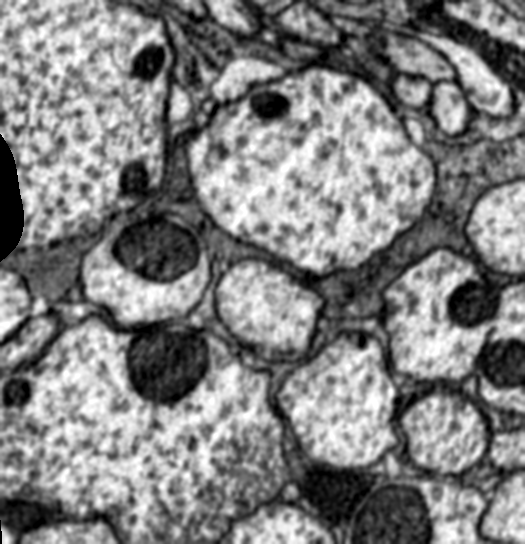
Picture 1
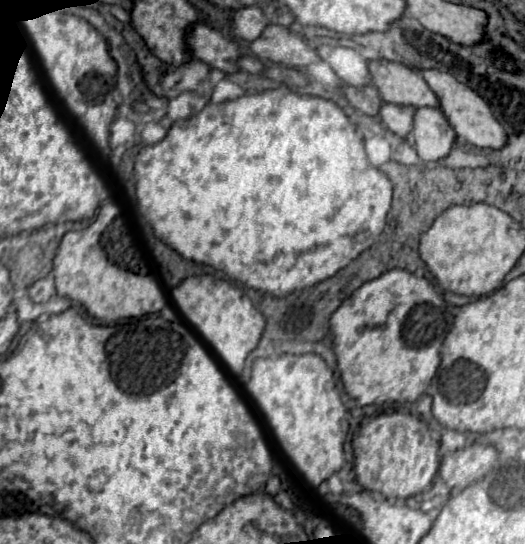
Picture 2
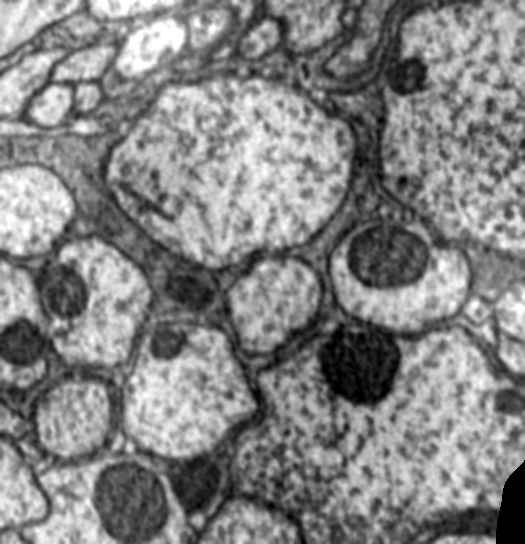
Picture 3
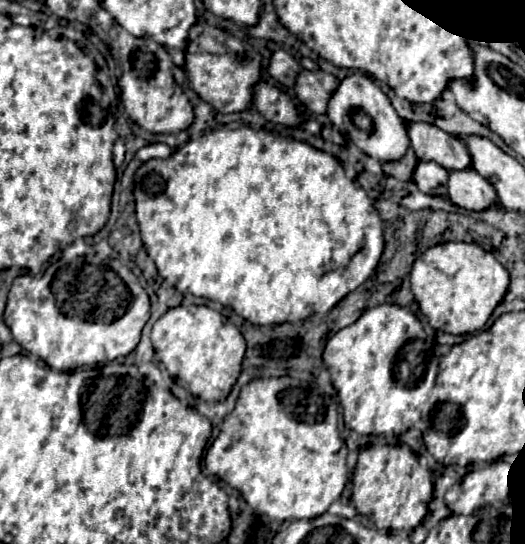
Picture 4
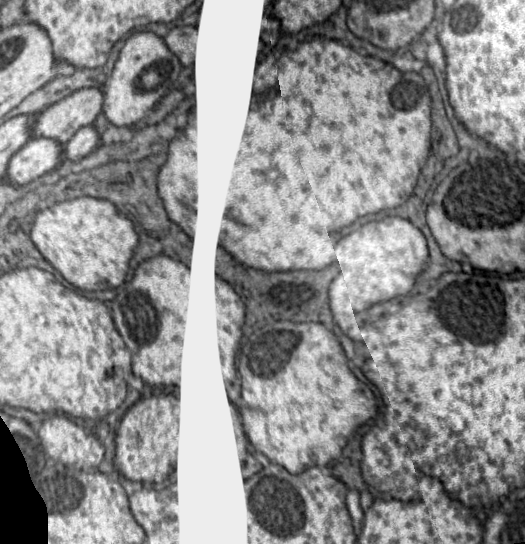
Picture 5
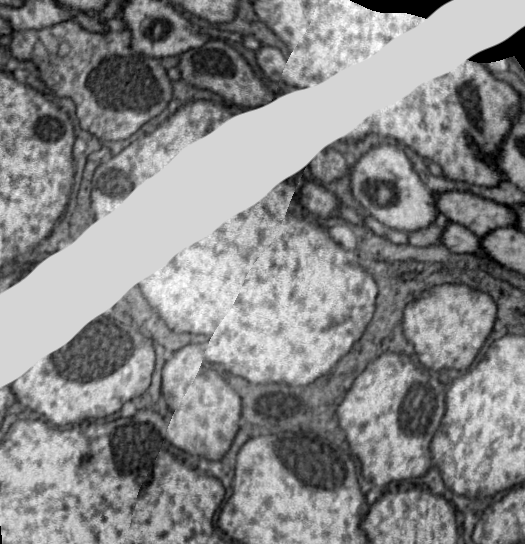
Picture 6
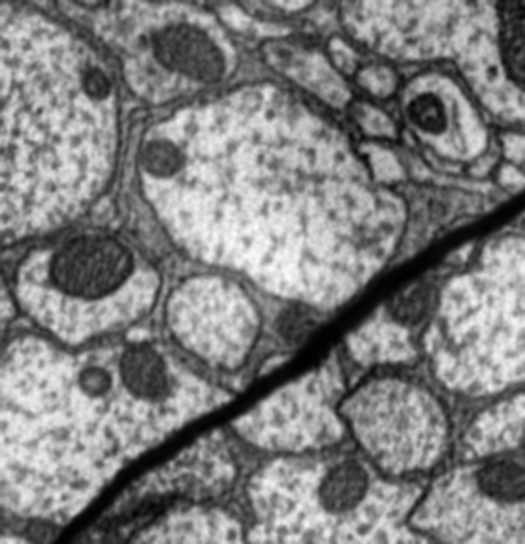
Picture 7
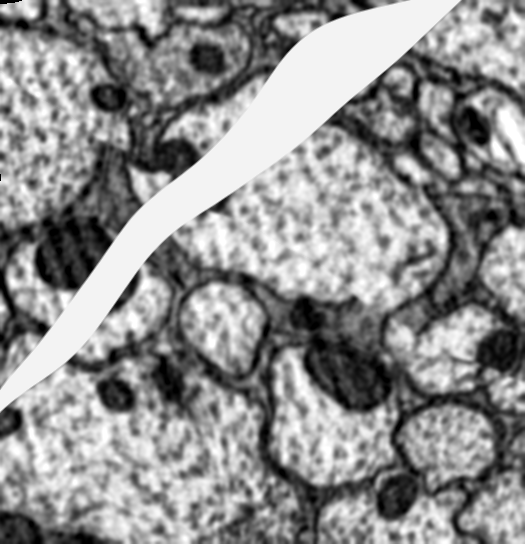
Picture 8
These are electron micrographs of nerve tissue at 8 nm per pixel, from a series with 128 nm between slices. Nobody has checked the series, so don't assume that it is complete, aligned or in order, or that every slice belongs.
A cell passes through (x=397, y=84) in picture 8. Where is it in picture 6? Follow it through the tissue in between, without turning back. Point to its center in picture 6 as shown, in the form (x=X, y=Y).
(x=272, y=63)

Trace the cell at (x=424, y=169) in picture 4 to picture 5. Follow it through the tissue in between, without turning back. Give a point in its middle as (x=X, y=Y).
(x=84, y=142)

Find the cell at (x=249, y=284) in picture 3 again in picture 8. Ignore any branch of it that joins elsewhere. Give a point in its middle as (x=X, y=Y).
(x=221, y=320)

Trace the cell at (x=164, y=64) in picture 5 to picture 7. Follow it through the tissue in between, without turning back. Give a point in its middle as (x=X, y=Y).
(x=443, y=102)

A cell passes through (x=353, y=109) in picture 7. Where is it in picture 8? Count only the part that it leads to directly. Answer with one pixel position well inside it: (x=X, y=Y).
(x=431, y=147)

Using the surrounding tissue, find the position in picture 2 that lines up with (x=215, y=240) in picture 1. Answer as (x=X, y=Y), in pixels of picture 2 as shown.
(x=168, y=257)

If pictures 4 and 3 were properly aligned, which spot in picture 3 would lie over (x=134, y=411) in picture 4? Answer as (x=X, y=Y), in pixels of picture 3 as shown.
(x=337, y=370)

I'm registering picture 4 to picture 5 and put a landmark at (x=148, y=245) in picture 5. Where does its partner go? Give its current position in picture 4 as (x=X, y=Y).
(x=396, y=292)

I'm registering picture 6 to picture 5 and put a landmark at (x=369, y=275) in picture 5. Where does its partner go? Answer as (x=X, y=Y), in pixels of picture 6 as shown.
(x=207, y=426)

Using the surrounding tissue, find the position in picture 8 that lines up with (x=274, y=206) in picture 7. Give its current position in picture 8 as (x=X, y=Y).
(x=319, y=228)

